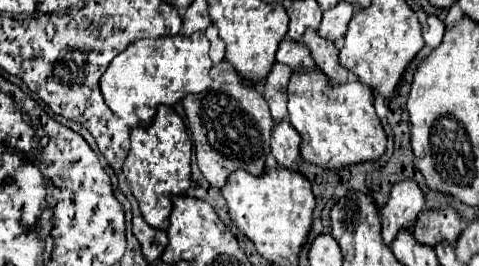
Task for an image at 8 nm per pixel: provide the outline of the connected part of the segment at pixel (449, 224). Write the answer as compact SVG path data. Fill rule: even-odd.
M451 206L439 212L433 212L433 210L421 212L413 228L413 236L417 244L425 244L431 248L435 248L441 242L447 242L453 246L459 234L461 234L461 218Z

